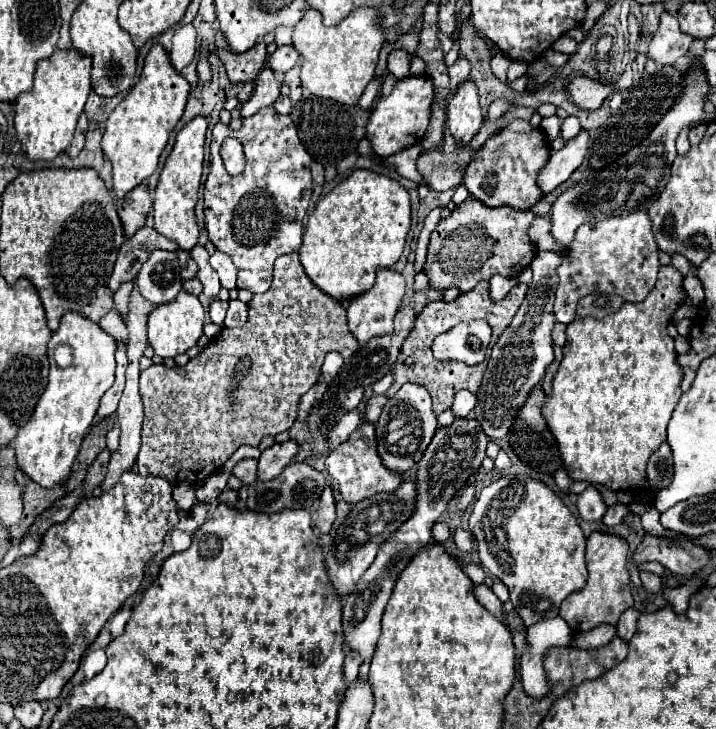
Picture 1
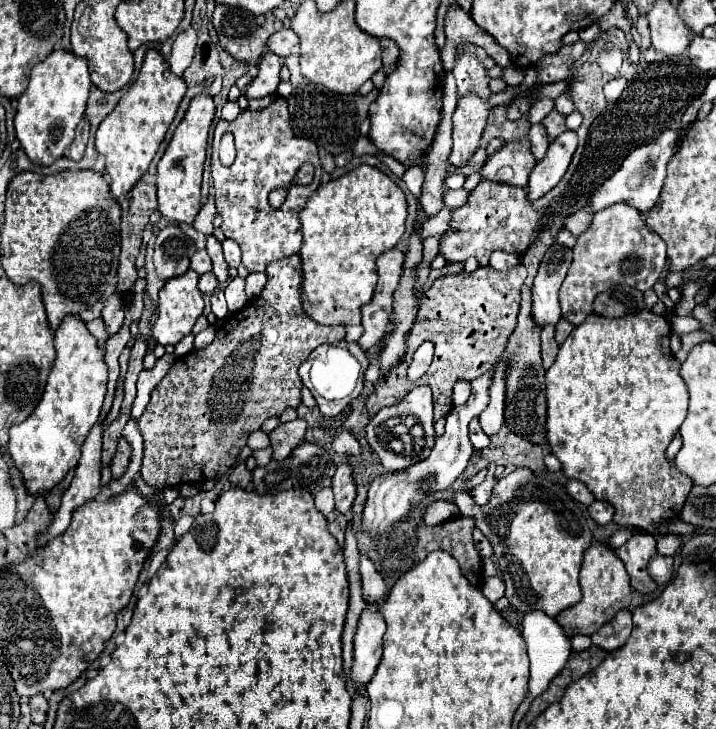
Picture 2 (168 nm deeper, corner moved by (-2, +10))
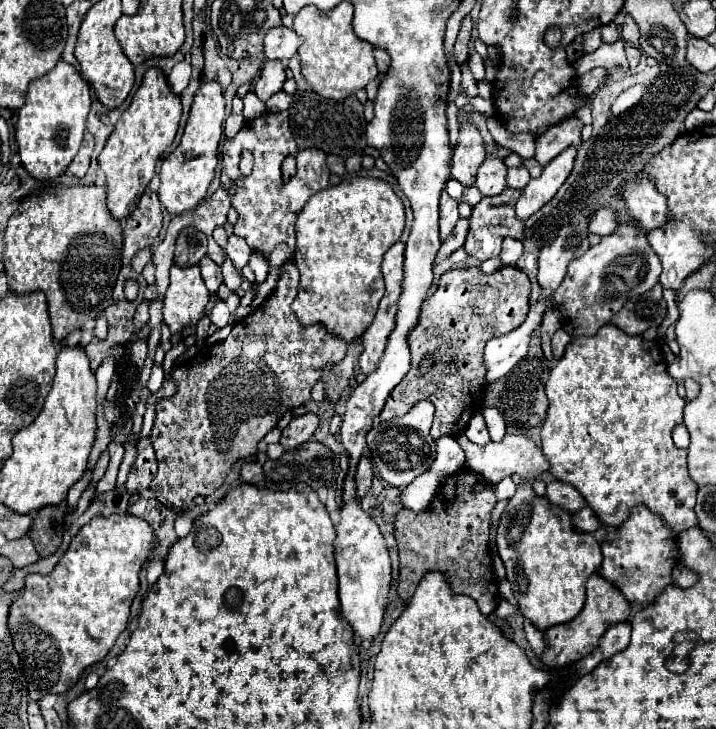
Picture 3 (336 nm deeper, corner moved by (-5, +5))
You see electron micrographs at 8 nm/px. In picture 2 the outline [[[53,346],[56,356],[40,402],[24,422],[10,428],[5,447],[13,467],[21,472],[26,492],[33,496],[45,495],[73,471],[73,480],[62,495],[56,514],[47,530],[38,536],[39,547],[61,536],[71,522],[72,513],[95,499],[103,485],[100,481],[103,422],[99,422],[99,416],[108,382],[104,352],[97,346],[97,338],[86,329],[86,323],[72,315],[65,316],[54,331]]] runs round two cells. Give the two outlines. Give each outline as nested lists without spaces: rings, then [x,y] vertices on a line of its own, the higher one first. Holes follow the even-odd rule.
[[[65,316],[59,328],[54,331],[53,346],[56,356],[40,402],[24,422],[10,428],[9,441],[5,447],[13,467],[21,472],[26,492],[33,496],[45,495],[62,482],[69,471],[76,468],[82,457],[82,445],[89,436],[90,430],[99,422],[100,410],[107,393],[108,368],[103,359],[104,352],[97,346],[97,338],[86,329],[86,323],[79,317]]]
[[[103,422],[96,423],[90,430],[89,436],[87,436],[84,445],[82,445],[82,457],[76,468],[73,469],[73,480],[70,483],[70,487],[64,492],[61,498],[61,504],[55,515],[52,516],[51,523],[47,530],[42,535],[38,536],[39,547],[44,547],[45,544],[58,536],[61,536],[68,525],[71,522],[72,513],[78,510],[80,506],[84,506],[86,502],[93,500],[102,492],[102,482],[100,481],[100,475],[102,471],[102,454],[103,454]]]

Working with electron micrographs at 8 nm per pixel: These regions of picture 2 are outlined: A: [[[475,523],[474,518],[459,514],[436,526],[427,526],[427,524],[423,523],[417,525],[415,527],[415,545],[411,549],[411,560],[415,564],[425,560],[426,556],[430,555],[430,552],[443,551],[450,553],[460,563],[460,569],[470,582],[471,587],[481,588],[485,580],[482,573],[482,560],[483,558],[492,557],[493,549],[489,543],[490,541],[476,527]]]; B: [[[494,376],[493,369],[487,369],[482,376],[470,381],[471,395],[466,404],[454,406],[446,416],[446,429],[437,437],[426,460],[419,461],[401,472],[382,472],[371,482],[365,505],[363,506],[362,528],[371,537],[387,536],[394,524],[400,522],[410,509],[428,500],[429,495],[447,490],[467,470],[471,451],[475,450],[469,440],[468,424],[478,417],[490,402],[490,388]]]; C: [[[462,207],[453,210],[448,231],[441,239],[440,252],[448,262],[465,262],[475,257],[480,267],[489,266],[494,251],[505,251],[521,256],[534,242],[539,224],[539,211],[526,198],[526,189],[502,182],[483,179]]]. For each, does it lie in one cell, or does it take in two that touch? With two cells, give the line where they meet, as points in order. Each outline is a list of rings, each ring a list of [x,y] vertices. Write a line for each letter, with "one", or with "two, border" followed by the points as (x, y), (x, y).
A: two, border (476, 527), (472, 531), (471, 538), (477, 553), (482, 558)
B: one
C: one

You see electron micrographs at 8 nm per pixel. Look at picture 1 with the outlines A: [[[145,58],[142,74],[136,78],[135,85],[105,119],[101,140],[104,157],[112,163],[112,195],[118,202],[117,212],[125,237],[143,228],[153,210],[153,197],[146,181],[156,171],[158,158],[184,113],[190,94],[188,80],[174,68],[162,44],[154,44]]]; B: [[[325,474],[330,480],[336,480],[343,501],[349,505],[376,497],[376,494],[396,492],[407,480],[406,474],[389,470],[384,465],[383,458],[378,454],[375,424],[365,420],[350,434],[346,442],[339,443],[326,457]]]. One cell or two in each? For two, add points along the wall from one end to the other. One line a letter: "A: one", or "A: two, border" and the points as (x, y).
A: two, border (145, 182), (136, 185), (118, 202)
B: one

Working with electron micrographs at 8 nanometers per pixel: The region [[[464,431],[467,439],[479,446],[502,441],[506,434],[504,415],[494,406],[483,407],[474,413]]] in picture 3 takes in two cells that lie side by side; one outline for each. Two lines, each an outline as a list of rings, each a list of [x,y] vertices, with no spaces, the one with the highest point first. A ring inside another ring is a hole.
[[[494,406],[483,407],[482,414],[487,425],[491,441],[502,441],[506,434],[506,422],[504,415]]]
[[[482,409],[474,413],[464,431],[467,439],[469,439],[471,443],[476,443],[479,446],[487,445],[487,443],[491,441]]]

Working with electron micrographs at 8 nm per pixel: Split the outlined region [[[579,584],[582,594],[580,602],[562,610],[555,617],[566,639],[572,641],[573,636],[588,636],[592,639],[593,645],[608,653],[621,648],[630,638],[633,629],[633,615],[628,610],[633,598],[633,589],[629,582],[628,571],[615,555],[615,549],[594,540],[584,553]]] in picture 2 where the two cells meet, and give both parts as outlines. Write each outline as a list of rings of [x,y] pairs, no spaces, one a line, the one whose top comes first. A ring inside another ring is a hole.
[[[594,540],[584,553],[579,584],[582,594],[580,602],[562,610],[555,617],[559,627],[562,627],[566,639],[570,641],[573,636],[589,637],[594,634],[606,622],[612,620],[618,612],[628,609],[633,598],[633,589],[624,563],[615,555],[615,549],[609,548],[606,543],[600,543],[600,541]]]
[[[626,609],[618,612],[612,620],[606,622],[589,637],[592,639],[593,645],[610,653],[611,650],[617,650],[626,644],[632,629],[633,615]]]

